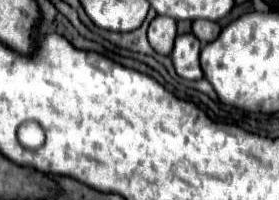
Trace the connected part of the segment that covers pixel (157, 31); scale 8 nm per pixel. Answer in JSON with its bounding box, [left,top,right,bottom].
[148,17,176,55]

